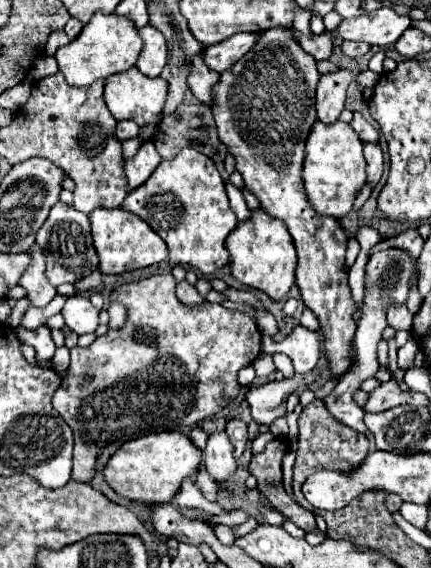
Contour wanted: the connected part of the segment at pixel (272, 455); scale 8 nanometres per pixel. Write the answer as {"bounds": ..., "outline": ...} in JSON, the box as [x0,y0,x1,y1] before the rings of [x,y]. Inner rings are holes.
{"bounds":[247,440,317,532],"outline":[[[271,440],[261,454],[255,454],[247,466],[249,474],[253,474],[259,482],[259,492],[293,524],[303,528],[305,532],[313,532],[317,528],[315,516],[291,500],[281,482],[281,460],[287,446],[281,440]]]}

